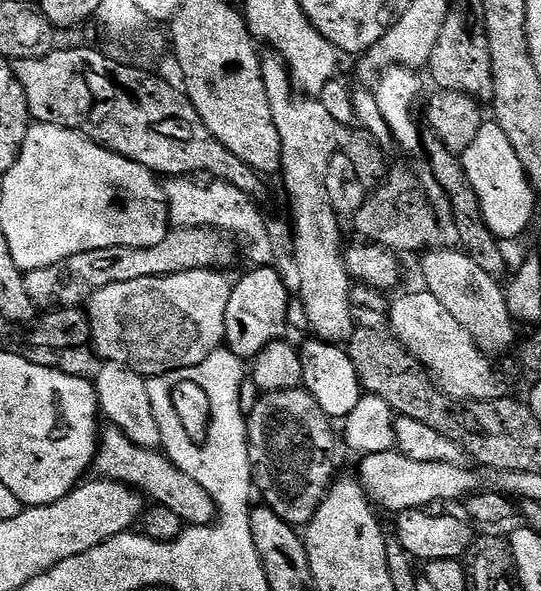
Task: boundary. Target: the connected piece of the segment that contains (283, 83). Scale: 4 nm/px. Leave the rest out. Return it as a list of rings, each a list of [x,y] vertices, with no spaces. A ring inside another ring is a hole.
[[[266,54],[261,60],[261,68],[267,101],[271,101],[271,117],[275,117],[275,129],[279,129],[279,179],[285,182],[289,211],[293,214],[293,259],[297,262],[297,287],[301,290],[299,298],[307,313],[309,331],[327,343],[341,345],[353,330],[355,306],[349,300],[351,280],[340,243],[342,220],[331,207],[326,192],[327,167],[339,151],[339,139],[338,143],[336,139],[339,126],[317,97],[304,99],[296,95],[301,93],[295,90],[289,68],[280,55]]]

